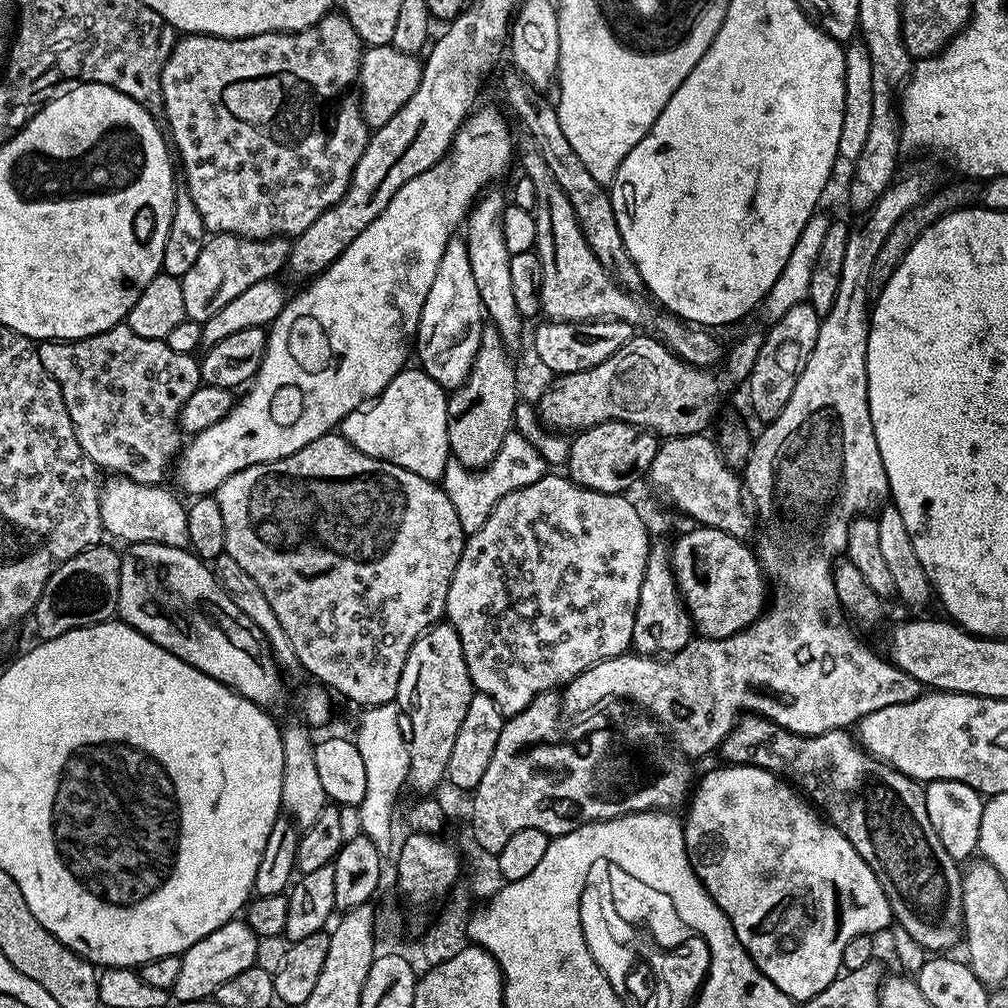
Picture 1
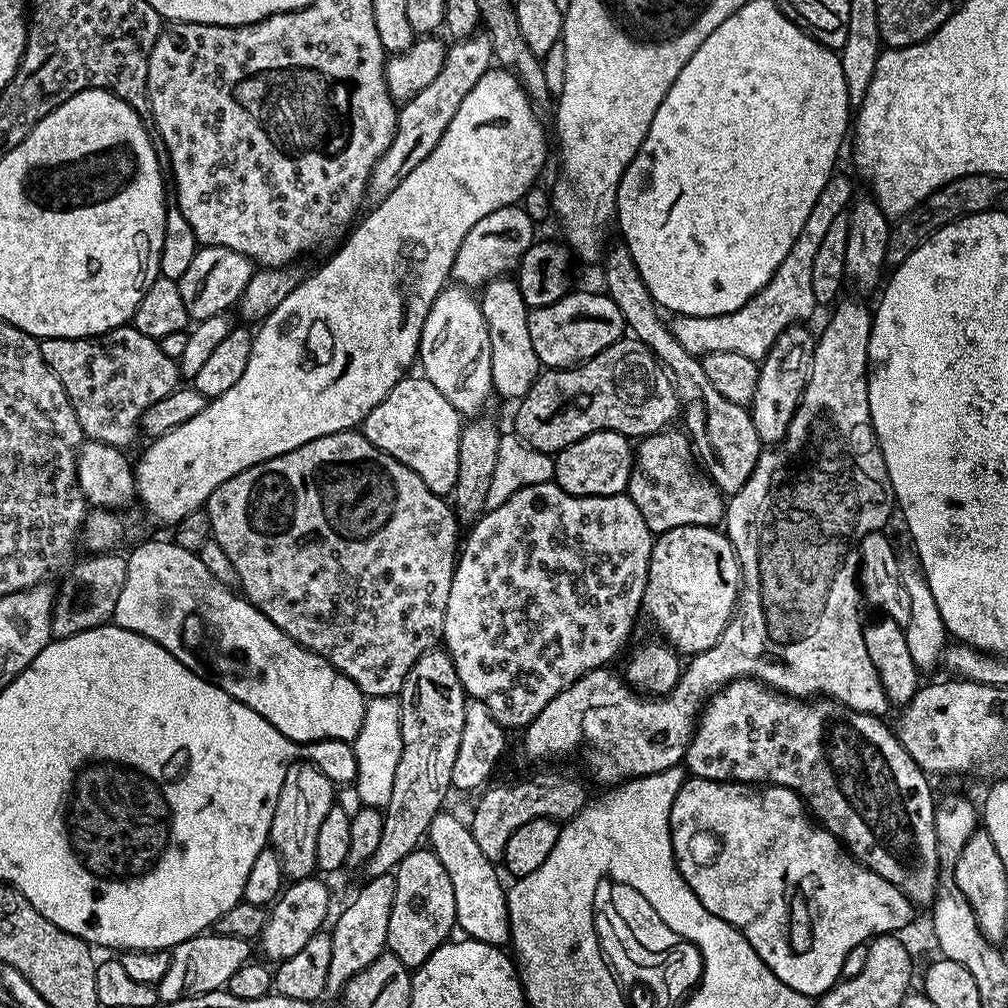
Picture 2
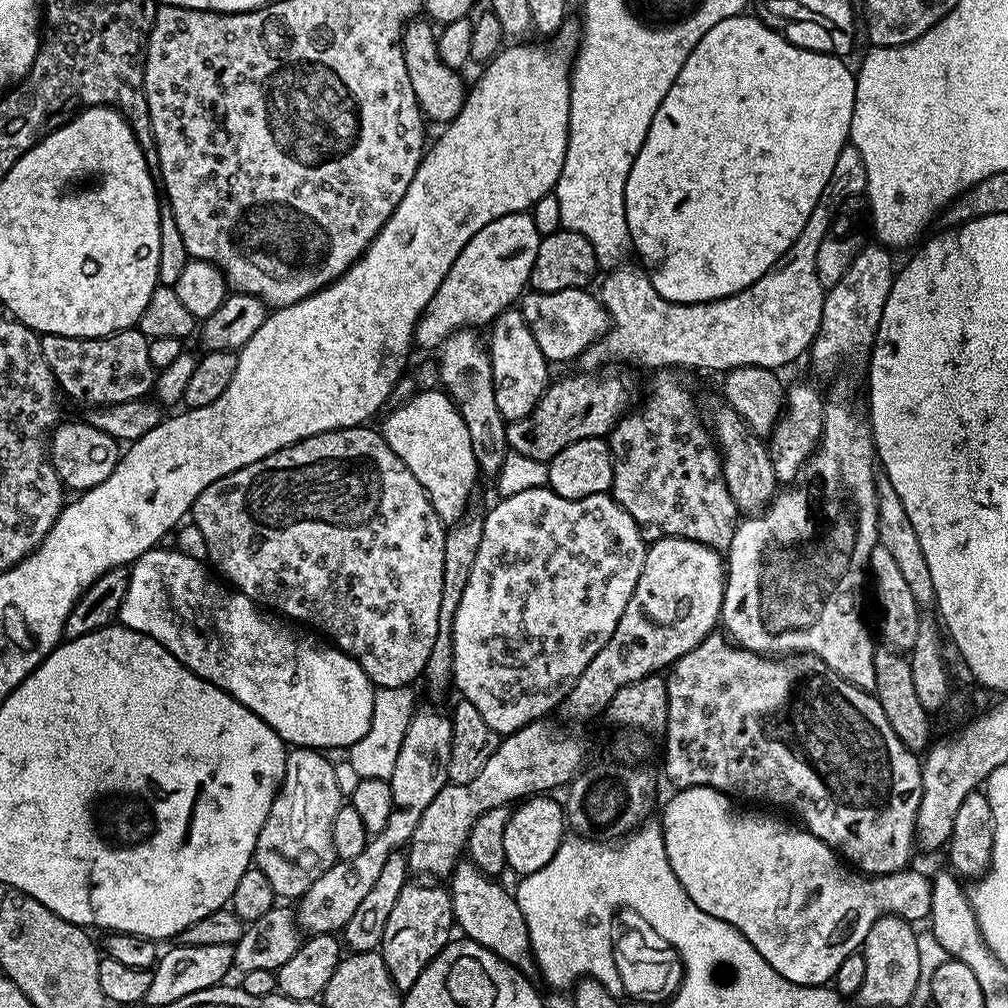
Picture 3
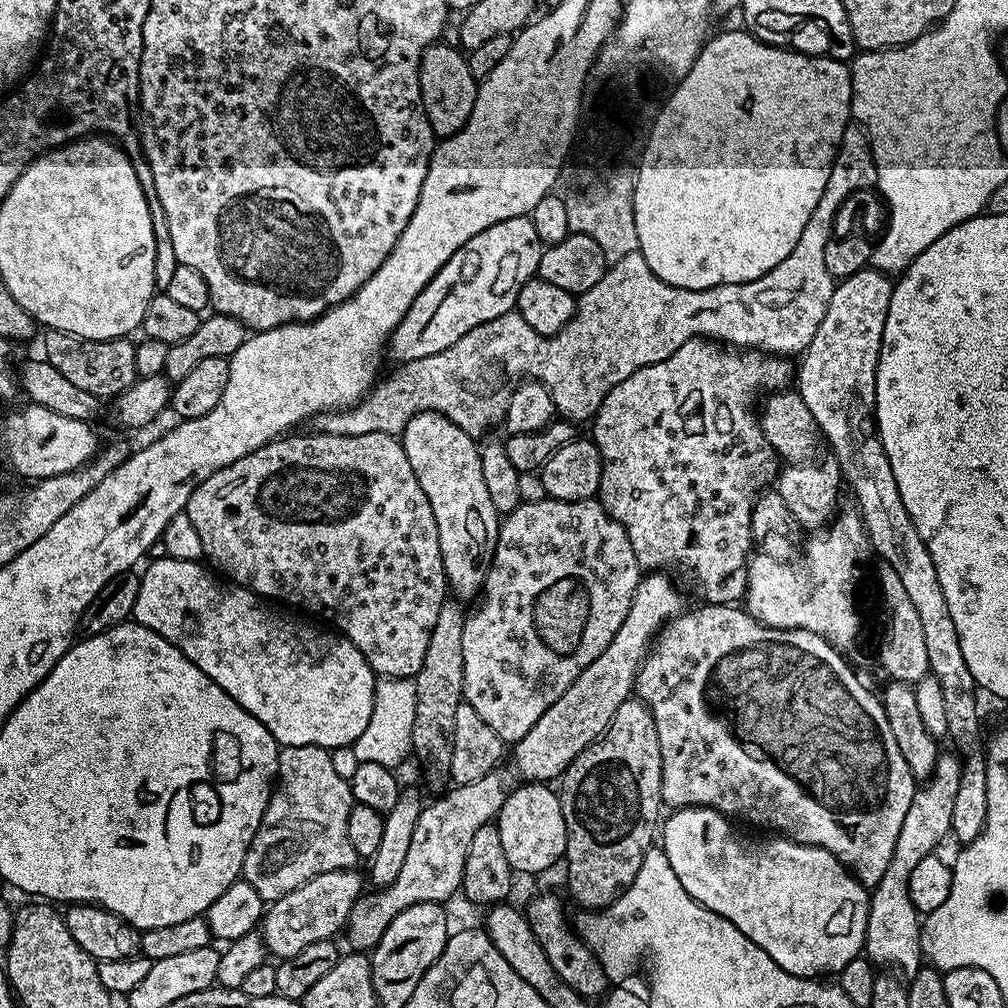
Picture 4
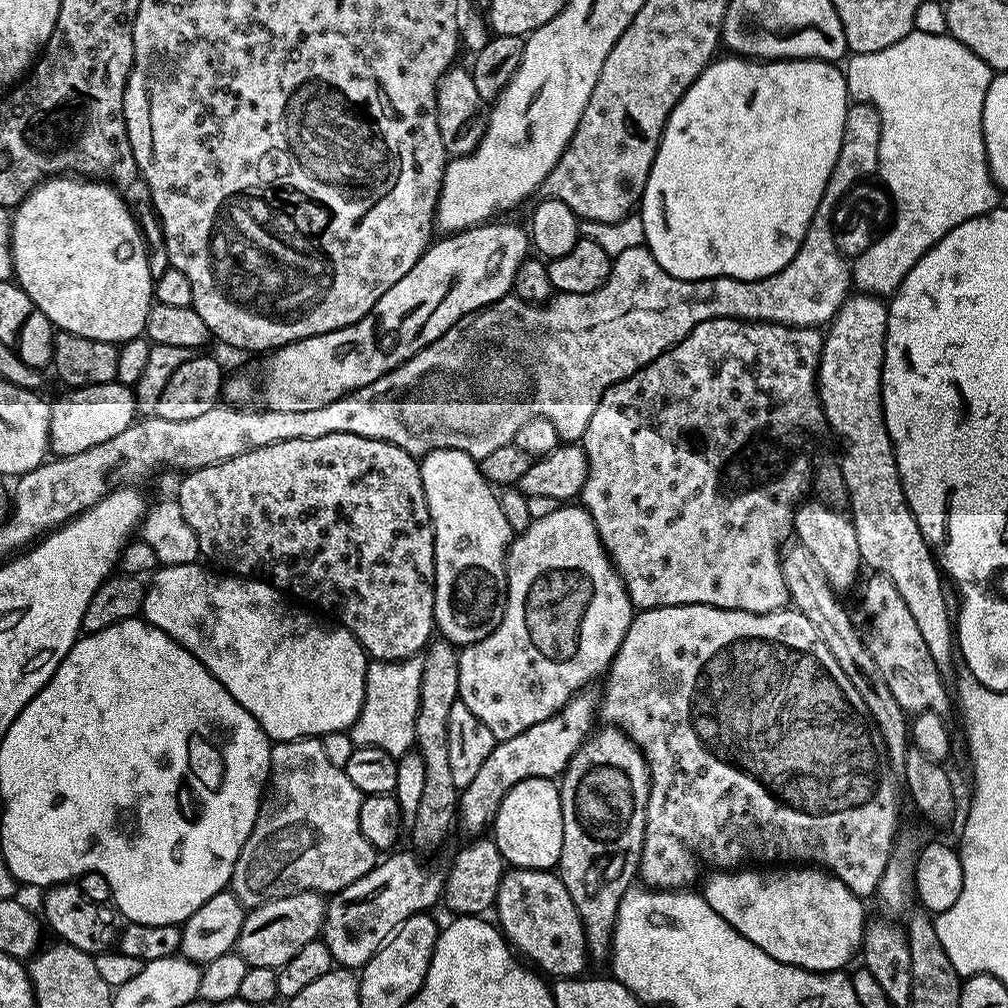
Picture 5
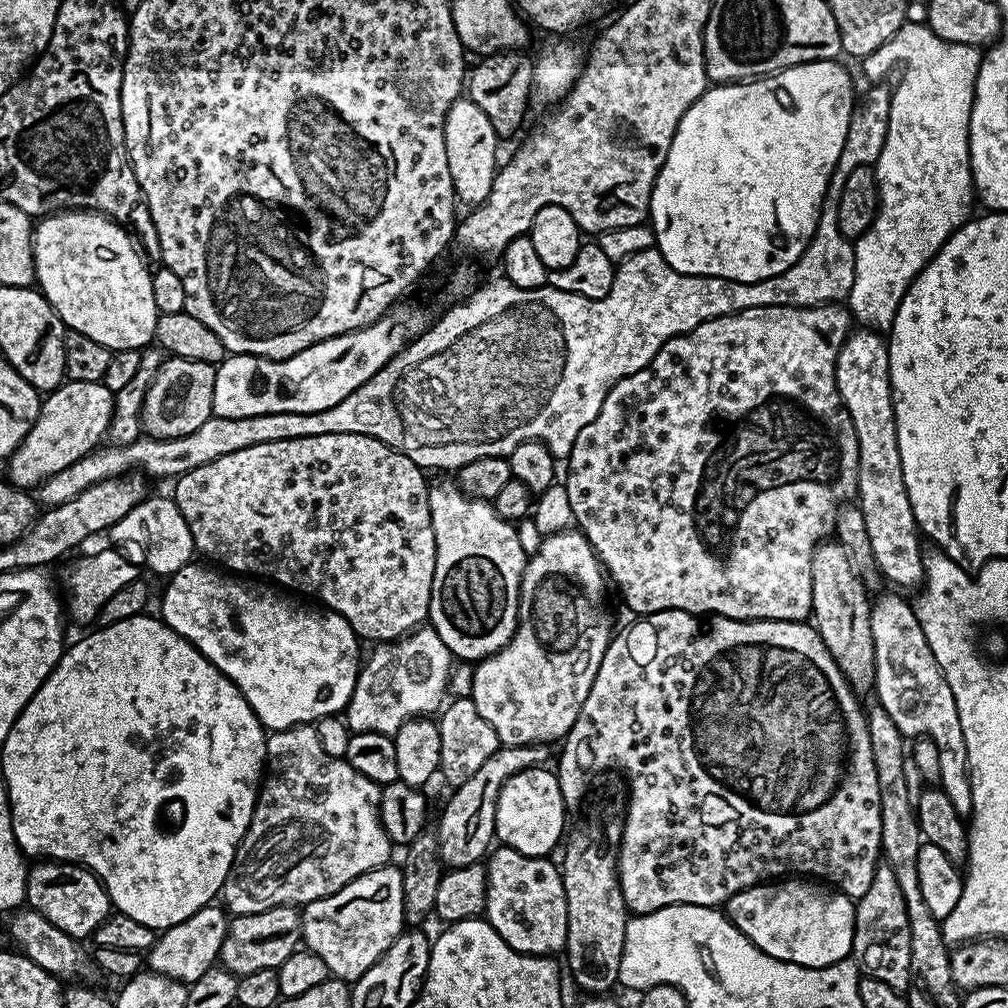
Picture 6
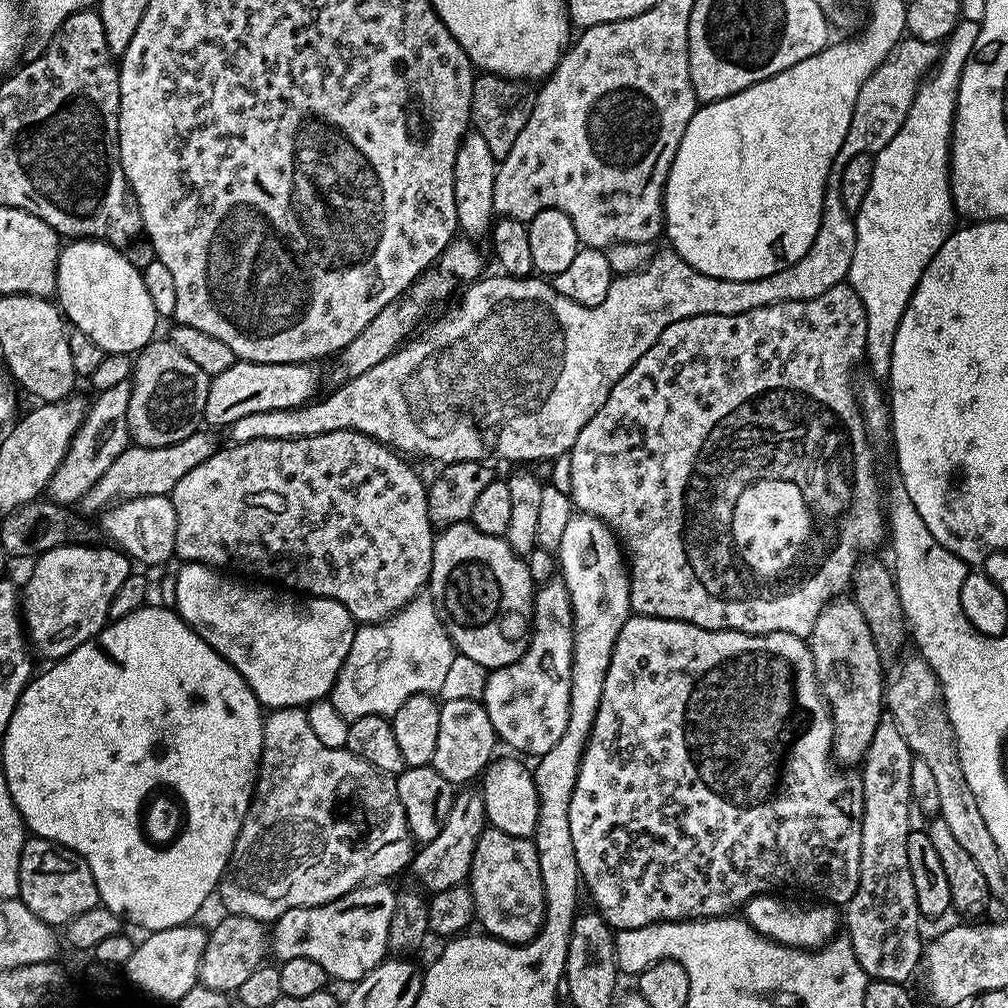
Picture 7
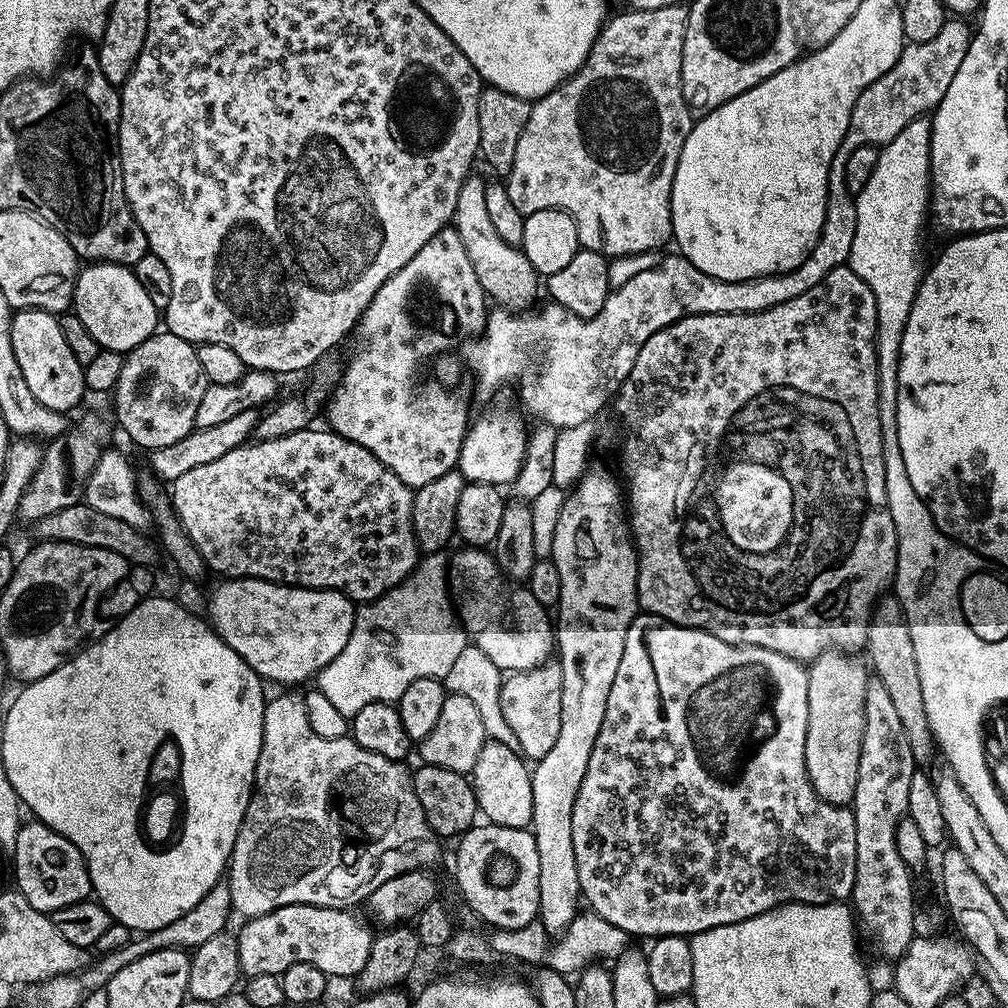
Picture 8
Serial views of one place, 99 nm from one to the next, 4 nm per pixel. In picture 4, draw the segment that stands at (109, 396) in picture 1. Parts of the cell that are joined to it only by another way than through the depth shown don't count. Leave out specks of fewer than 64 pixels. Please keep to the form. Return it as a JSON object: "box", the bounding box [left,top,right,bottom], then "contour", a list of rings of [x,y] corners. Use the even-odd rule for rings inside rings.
{"box":[43,331,138,398],"contour":[[[45,331],[43,359],[59,370],[68,381],[81,390],[101,398],[118,398],[138,379],[134,366],[136,344],[128,338],[118,340],[91,340],[69,332]]]}

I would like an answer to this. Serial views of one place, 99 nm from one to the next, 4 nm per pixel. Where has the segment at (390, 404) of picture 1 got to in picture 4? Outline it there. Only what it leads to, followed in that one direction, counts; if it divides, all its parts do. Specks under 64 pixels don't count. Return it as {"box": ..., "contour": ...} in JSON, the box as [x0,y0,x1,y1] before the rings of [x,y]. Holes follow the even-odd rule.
{"box":[402,412,502,601],"contour":[[[420,412],[404,427],[402,443],[410,466],[414,466],[418,486],[422,486],[422,494],[430,502],[430,510],[434,510],[447,587],[455,599],[475,601],[492,564],[502,519],[490,502],[486,478],[482,478],[477,441],[442,414]]]}

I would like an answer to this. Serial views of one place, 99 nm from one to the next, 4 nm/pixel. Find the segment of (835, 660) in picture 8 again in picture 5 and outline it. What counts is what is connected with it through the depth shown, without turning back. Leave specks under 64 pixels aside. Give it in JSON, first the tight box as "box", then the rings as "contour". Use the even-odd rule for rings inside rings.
{"box":[792,499,862,594],"contour":[[[805,499],[792,516],[795,539],[800,546],[810,552],[811,558],[820,568],[832,591],[843,594],[847,588],[855,586],[856,579],[858,579],[857,584],[861,579],[862,561],[858,550],[858,534],[852,525],[852,517],[847,511],[826,506],[820,503],[819,499],[811,499]]]}

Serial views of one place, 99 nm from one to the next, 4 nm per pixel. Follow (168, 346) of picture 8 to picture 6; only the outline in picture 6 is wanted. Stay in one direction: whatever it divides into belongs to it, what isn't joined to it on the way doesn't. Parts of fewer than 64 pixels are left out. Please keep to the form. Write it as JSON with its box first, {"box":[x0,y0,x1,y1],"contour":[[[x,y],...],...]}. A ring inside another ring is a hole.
{"box":[140,356,216,440],"contour":[[[168,356],[146,390],[140,412],[141,429],[156,440],[182,438],[186,434],[194,434],[194,430],[198,430],[198,426],[202,426],[202,422],[212,416],[215,377],[216,370],[213,365]]]}

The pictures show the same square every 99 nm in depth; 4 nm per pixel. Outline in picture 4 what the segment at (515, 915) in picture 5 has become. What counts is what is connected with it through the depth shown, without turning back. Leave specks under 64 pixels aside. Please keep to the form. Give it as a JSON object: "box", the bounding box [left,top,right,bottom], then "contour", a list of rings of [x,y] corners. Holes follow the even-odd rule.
{"box":[526,897,610,1001],"contour":[[[534,897],[528,908],[526,907],[526,915],[542,950],[546,950],[546,958],[550,958],[550,966],[554,966],[562,982],[566,982],[573,990],[591,1001],[603,997],[609,991],[610,981],[607,974],[602,970],[595,954],[580,939],[575,927],[570,923],[570,916],[568,920],[567,914],[564,913],[558,897]]]}

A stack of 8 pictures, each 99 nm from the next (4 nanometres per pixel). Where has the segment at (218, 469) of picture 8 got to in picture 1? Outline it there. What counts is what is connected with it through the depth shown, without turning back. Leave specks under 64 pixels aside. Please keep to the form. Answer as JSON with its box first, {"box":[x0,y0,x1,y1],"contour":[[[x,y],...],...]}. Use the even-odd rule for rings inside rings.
{"box":[214,430,466,708],"contour":[[[333,430],[322,438],[314,438],[314,442],[302,446],[302,450],[286,458],[238,470],[238,474],[222,482],[214,497],[222,512],[224,552],[234,558],[234,562],[238,562],[238,566],[242,566],[242,570],[246,570],[246,574],[258,582],[262,594],[266,594],[266,602],[270,602],[278,622],[282,622],[282,630],[286,630],[286,638],[290,638],[294,654],[298,654],[301,669],[305,673],[308,671],[316,679],[313,681],[319,682],[325,689],[333,693],[341,692],[346,699],[353,700],[359,706],[377,708],[379,704],[393,703],[398,694],[398,678],[402,678],[402,666],[406,666],[406,658],[414,642],[423,632],[445,619],[450,582],[462,558],[466,533],[443,487],[402,466],[394,466],[385,460],[370,458],[370,454],[362,454],[362,450],[354,450],[354,446],[350,446],[339,431]]]}

